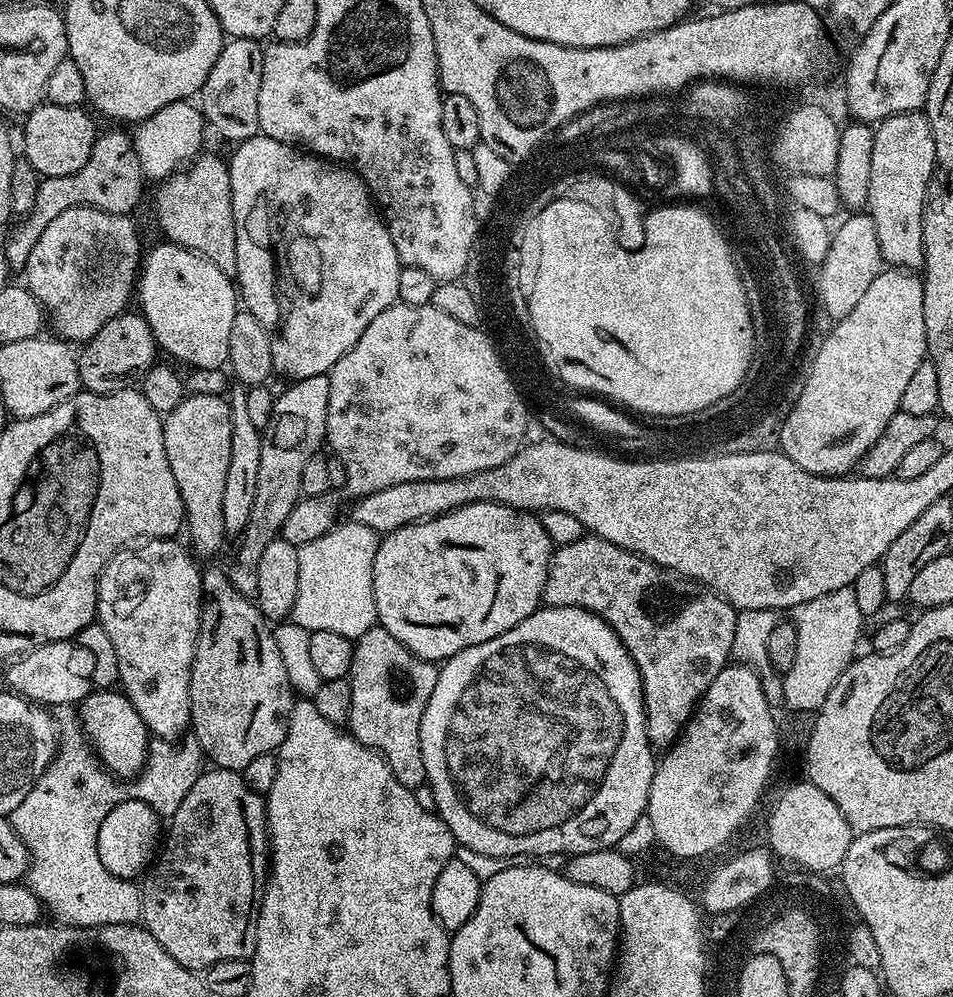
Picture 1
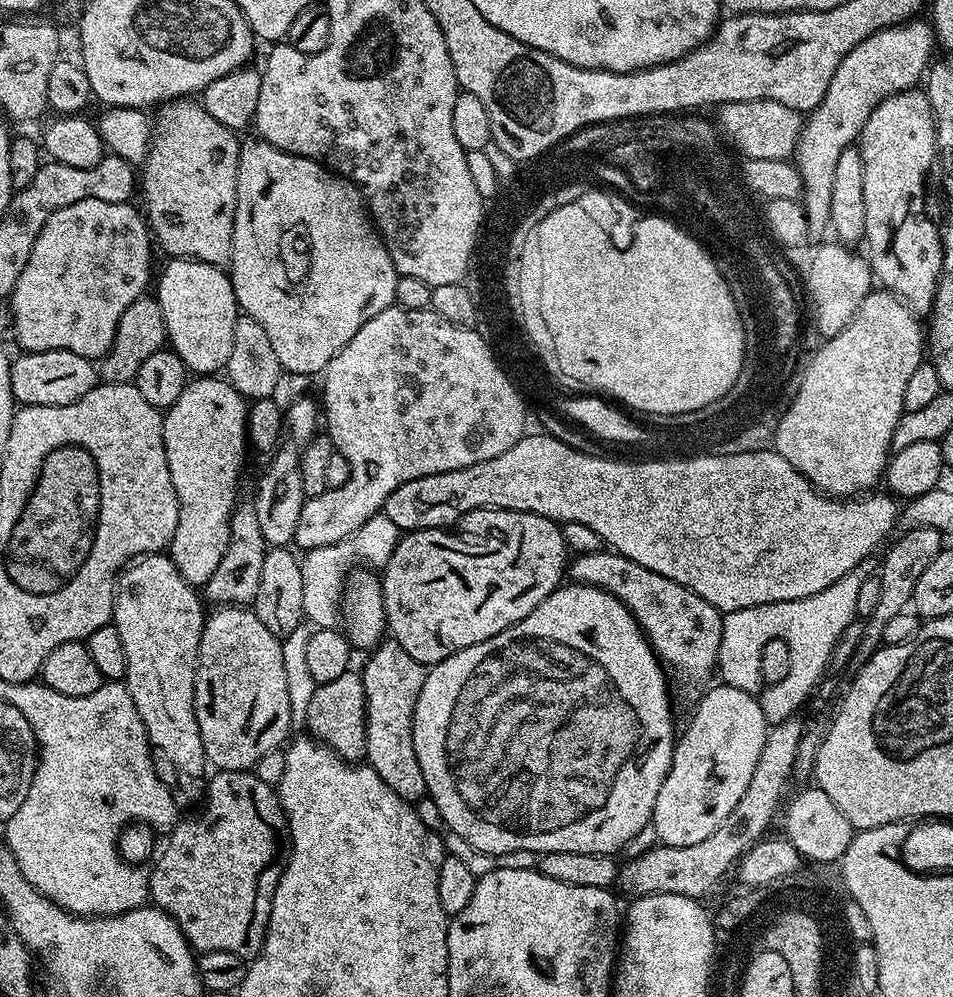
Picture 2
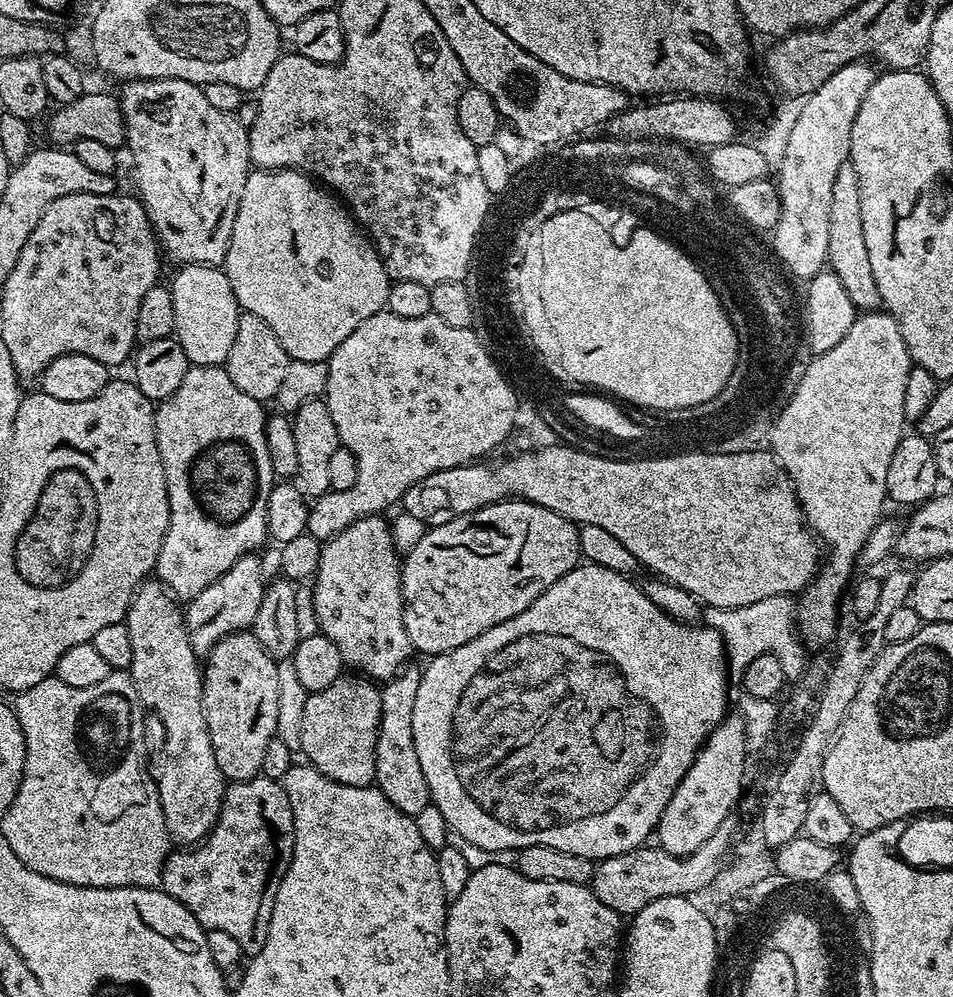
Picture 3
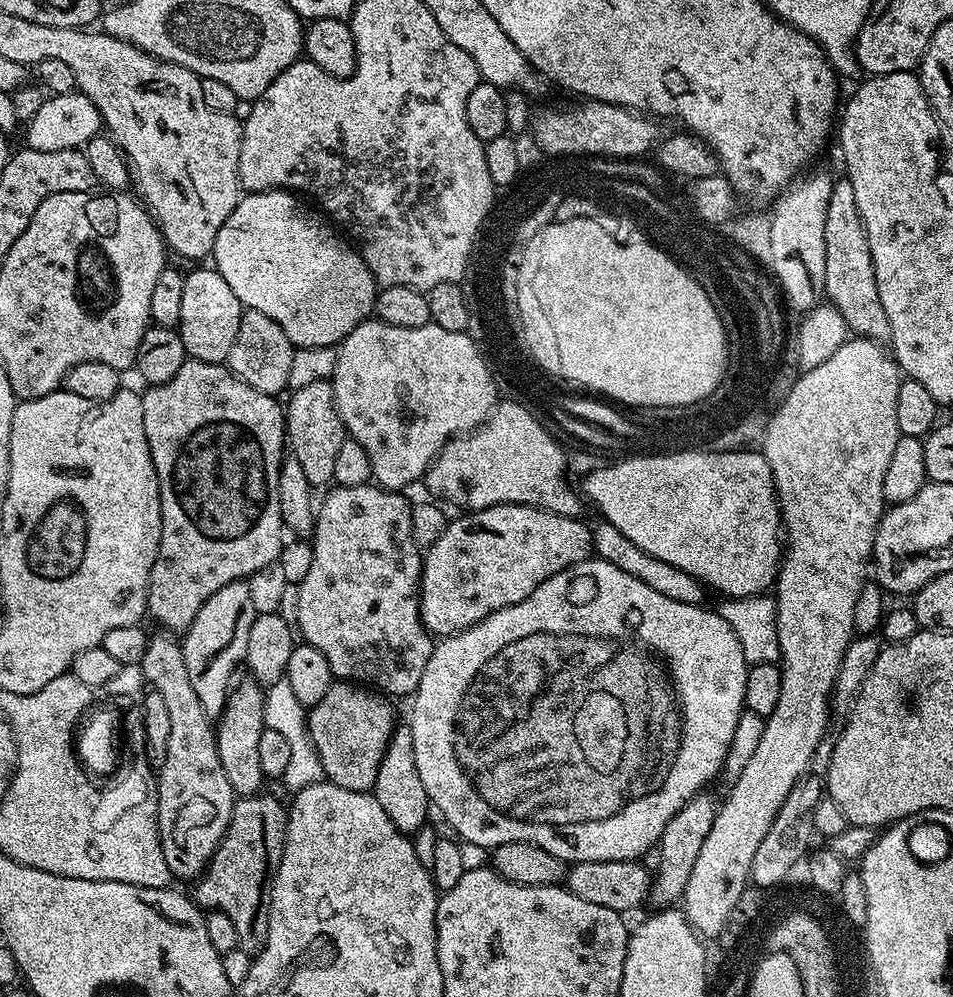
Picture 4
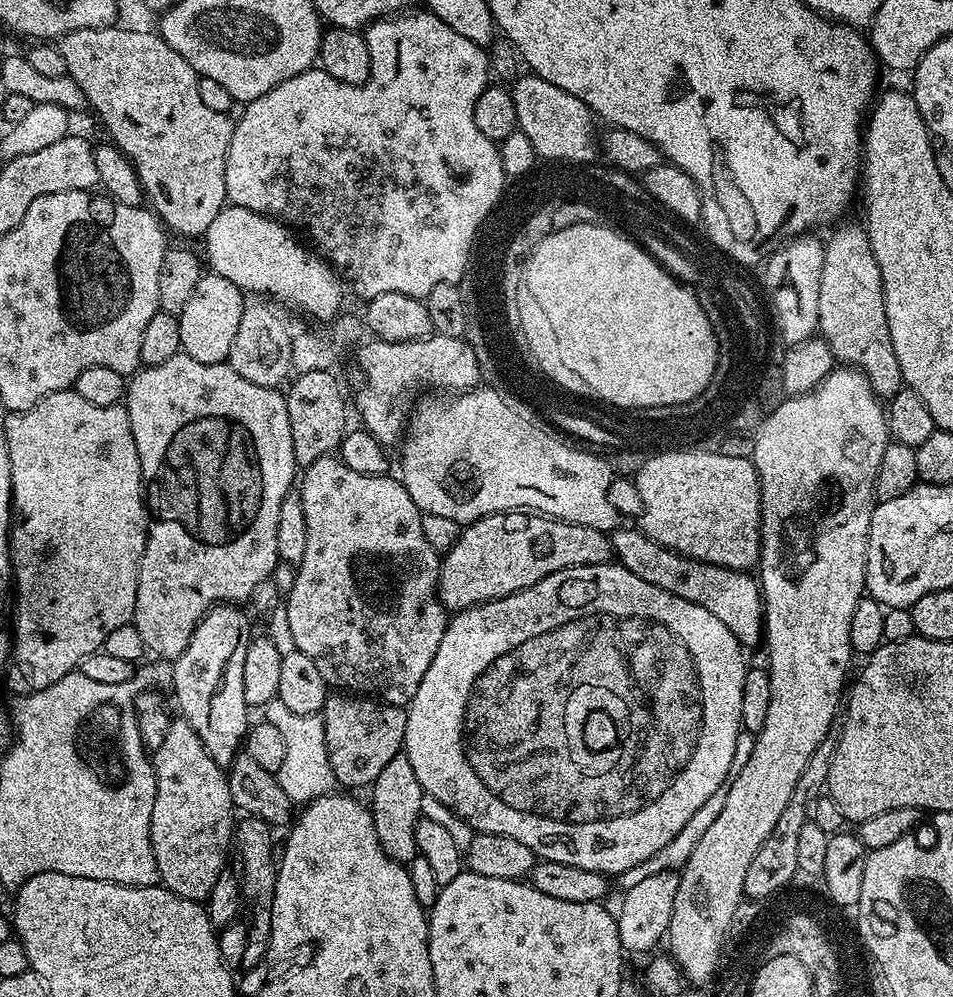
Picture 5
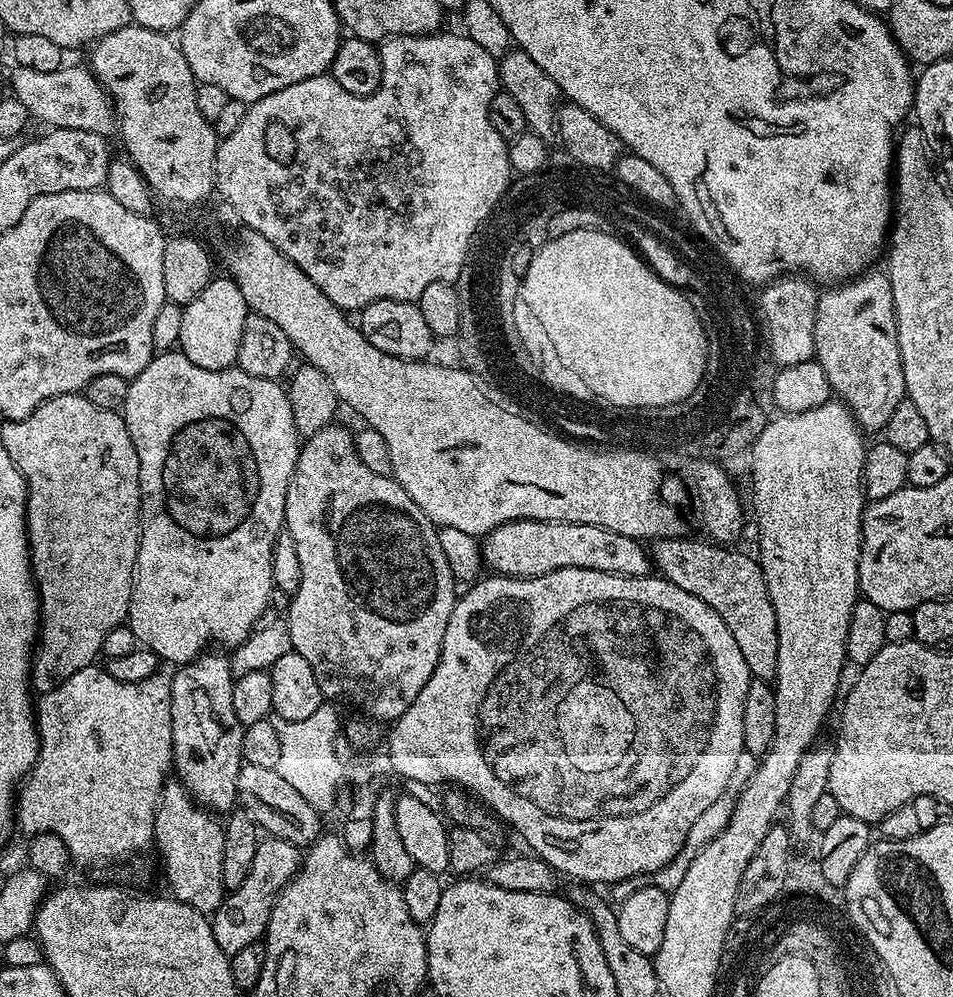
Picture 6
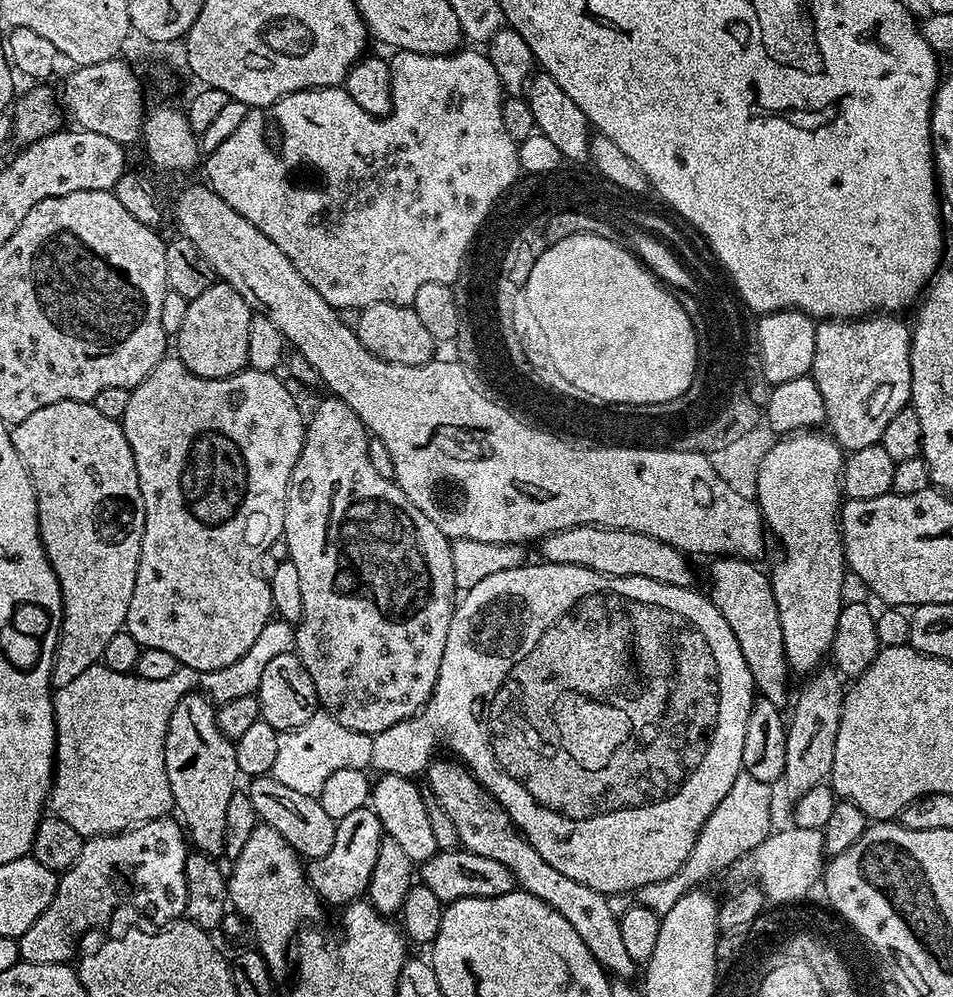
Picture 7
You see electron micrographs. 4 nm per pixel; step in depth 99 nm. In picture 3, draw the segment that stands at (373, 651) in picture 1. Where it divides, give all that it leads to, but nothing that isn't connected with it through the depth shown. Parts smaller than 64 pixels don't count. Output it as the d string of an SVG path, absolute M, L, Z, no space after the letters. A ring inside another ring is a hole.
M405 667L396 673L391 680L380 688L382 698L382 714L378 726L378 746L376 747L376 779L375 787L402 814L415 817L418 810L426 810L432 795L426 786L426 774L422 774L422 766L418 763L418 750L414 750L414 698L418 698L418 686L422 675L419 667Z

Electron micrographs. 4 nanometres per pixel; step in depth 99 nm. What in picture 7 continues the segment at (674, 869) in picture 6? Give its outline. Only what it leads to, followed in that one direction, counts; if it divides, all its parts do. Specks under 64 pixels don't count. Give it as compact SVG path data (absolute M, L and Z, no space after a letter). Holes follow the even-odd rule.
M741 771L738 778L734 778L734 786L726 793L726 798L714 806L714 814L706 818L698 838L694 842L694 850L690 850L690 858L670 878L662 882L654 882L650 886L638 886L632 892L614 892L608 896L610 910L616 916L621 916L631 908L645 908L654 910L654 914L665 916L674 910L678 898L692 888L701 887L711 876L719 874L723 868L728 868L732 863L743 861L748 853L753 852L766 837L773 831L772 825L772 791L773 785L758 782L758 778L750 778L750 774Z

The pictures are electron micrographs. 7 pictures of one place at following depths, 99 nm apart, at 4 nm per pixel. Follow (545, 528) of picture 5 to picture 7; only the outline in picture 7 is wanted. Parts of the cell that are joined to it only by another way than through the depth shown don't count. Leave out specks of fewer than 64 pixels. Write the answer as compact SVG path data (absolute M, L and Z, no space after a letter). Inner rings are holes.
M594 524L586 526L574 526L561 532L551 532L549 536L539 541L538 548L545 561L549 564L569 564L570 566L582 566L595 572L601 572L607 576L641 576L642 578L654 578L654 582L666 582L666 586L693 587L692 568L688 565L689 557L679 552L674 546L662 542L658 538L650 538L650 534L642 534L625 528L598 528Z

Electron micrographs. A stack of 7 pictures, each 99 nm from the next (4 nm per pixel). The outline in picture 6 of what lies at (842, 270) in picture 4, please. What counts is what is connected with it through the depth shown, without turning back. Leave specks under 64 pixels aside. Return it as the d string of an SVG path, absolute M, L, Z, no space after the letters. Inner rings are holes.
M869 270L853 276L819 293L814 314L814 359L826 370L833 393L848 407L865 433L879 433L890 422L894 406L906 398L904 371L898 346L894 294L883 271Z

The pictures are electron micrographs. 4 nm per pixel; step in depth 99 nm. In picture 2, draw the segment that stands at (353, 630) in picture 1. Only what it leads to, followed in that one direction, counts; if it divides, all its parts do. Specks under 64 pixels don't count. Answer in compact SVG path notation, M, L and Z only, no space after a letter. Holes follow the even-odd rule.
M377 514L371 516L366 522L362 522L362 526L358 526L358 530L354 530L354 534L348 539L342 542L334 542L334 546L307 549L300 561L300 569L302 570L302 606L304 607L307 623L316 628L336 628L342 620L342 597L345 595L344 582L349 573L353 571L352 564L360 564L356 566L376 566L372 564L383 566L387 564L390 554L394 554L394 550L398 546L401 535L400 528L394 526L394 522L390 522L390 518Z

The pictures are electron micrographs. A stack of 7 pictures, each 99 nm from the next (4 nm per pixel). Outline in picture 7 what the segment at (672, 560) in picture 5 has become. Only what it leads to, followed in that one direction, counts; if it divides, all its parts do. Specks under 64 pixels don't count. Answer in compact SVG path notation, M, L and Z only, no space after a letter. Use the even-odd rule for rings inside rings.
M722 556L711 561L712 564L708 568L708 588L706 587L706 595L712 604L722 614L722 618L726 618L726 622L730 626L730 630L734 630L734 638L738 638L738 646L742 646L742 658L746 658L746 666L750 666L750 674L752 675L752 682L755 691L761 697L775 704L781 706L787 705L790 700L790 692L788 696L788 676L790 677L790 669L788 667L788 659L786 658L786 646L782 638L782 622L778 618L778 602L774 602L774 590L772 589L772 582L767 571L764 572L759 568L759 563L751 560L741 560L739 556Z

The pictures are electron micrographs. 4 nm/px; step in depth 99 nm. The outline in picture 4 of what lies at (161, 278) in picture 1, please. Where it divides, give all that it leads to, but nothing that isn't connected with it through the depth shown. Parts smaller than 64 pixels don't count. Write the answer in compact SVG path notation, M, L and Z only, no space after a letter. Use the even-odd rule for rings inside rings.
M204 266L193 267L196 269L185 275L184 289L182 290L182 318L178 331L184 343L184 351L191 359L211 364L224 364L230 354L230 346L234 346L234 338L238 338L238 322L242 305L234 294L234 290L230 290L226 278L222 278L222 274L216 271L215 267L200 267Z

